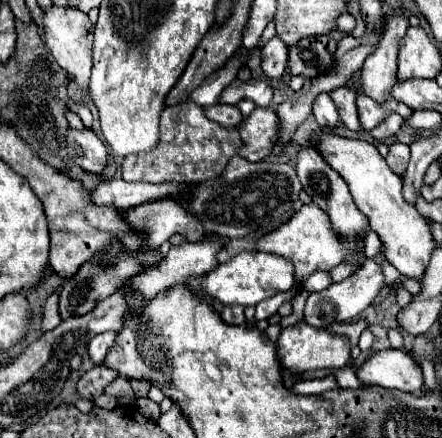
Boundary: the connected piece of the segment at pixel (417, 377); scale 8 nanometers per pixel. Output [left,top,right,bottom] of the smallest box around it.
[359,349,423,393]

